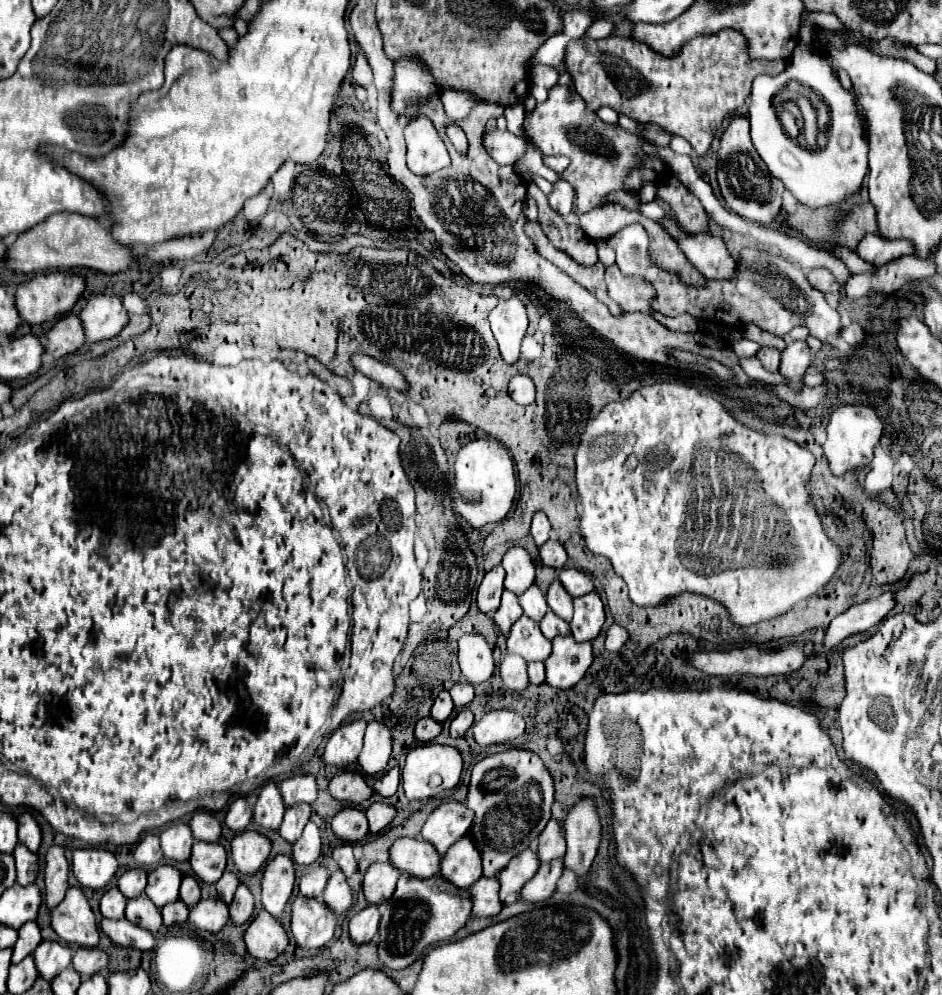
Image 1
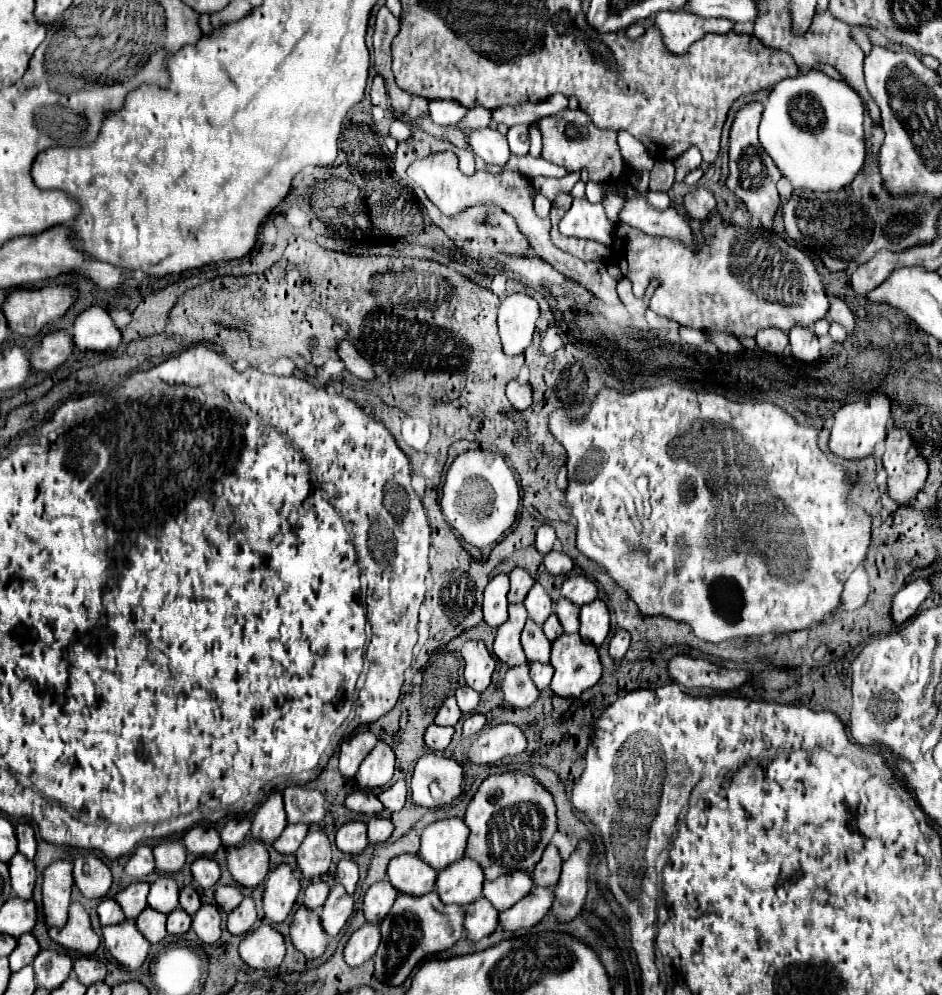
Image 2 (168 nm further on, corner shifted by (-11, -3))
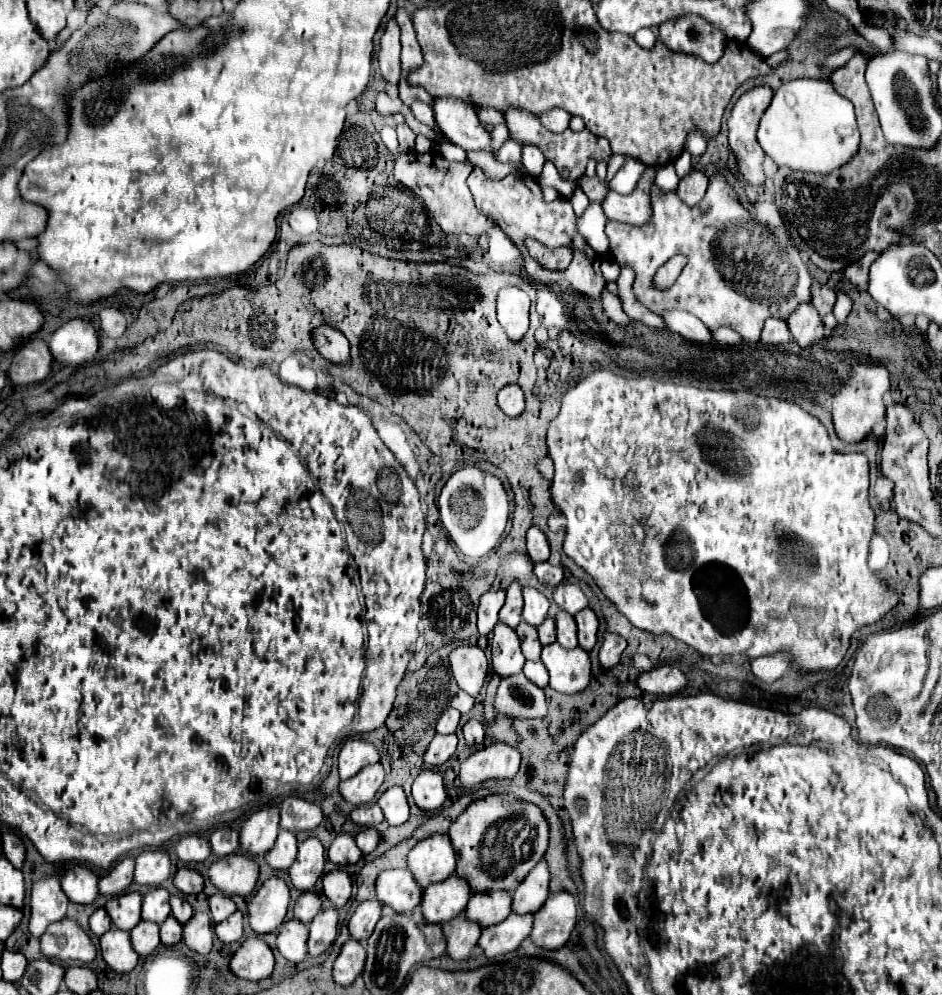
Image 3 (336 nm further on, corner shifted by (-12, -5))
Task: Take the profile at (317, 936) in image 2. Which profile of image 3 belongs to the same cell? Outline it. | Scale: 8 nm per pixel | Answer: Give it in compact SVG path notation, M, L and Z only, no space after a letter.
M287 920L281 924L275 946L279 954L289 962L301 962L307 958L305 954L305 934L309 934L309 928L303 922Z

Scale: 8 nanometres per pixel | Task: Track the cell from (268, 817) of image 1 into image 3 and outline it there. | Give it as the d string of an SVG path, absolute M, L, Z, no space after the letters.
M265 806L253 812L239 830L239 844L243 852L251 856L265 854L273 848L273 842L279 834L279 808Z

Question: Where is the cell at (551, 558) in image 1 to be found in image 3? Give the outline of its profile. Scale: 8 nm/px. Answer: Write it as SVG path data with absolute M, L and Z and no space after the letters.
M537 562L535 564L535 576L541 584L547 584L555 588L563 580L563 568L561 566L551 566L549 562Z

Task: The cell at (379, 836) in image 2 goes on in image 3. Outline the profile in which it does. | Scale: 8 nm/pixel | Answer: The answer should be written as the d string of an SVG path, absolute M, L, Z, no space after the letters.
M361 828L357 834L355 834L355 842L357 842L357 848L363 852L363 854L369 854L377 848L379 844L379 834L375 832L375 828Z

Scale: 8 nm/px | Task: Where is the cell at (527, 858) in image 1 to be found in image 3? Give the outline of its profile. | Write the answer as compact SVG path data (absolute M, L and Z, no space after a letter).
M505 892L473 894L465 908L465 918L471 922L477 922L481 928L495 926L511 914L509 902L511 902L511 896Z

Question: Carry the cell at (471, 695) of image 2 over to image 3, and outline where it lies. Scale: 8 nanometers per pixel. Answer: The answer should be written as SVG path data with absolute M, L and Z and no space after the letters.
M457 692L453 698L451 698L451 706L455 710L459 710L461 714L467 714L471 708L473 708L473 698L465 692Z

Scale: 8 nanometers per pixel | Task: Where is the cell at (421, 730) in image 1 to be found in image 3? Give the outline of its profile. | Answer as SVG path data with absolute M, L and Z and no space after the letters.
M449 734L449 736L435 736L425 752L425 764L429 766L441 766L443 762L447 762L453 752L457 748L457 736Z

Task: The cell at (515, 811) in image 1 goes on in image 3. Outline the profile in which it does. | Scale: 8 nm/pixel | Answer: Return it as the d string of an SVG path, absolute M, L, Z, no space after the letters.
M493 794L471 802L449 828L449 838L457 852L455 874L469 884L473 894L491 890L513 892L543 858L549 842L549 824L537 806L509 794Z

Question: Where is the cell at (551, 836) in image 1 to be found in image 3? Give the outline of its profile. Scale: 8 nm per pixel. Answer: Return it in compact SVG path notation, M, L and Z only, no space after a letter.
M541 860L521 882L521 886L513 892L513 902L511 910L515 914L533 914L537 912L549 894L549 872L547 872L547 862Z

